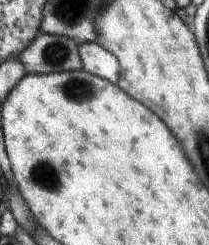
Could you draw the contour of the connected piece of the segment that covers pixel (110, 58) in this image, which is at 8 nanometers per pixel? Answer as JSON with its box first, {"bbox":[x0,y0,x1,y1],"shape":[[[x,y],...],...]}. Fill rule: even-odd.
{"bbox":[78,42,119,84],"shape":[[[85,42],[78,45],[81,49],[82,63],[85,72],[111,81],[111,84],[119,82],[119,62],[117,58],[105,48],[101,48],[98,42]]]}

